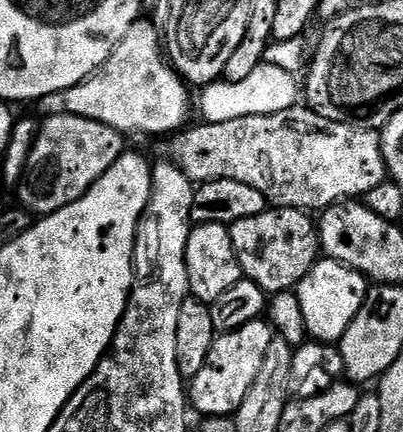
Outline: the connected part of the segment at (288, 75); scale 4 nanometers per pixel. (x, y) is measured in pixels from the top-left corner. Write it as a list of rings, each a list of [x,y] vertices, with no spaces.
[[[302,39],[292,41],[271,42],[266,48],[265,61],[244,81],[228,83],[219,81],[207,83],[202,91],[202,116],[207,123],[232,121],[236,117],[252,117],[253,115],[271,115],[295,106],[300,99],[300,83],[294,80],[294,71],[302,63]]]

